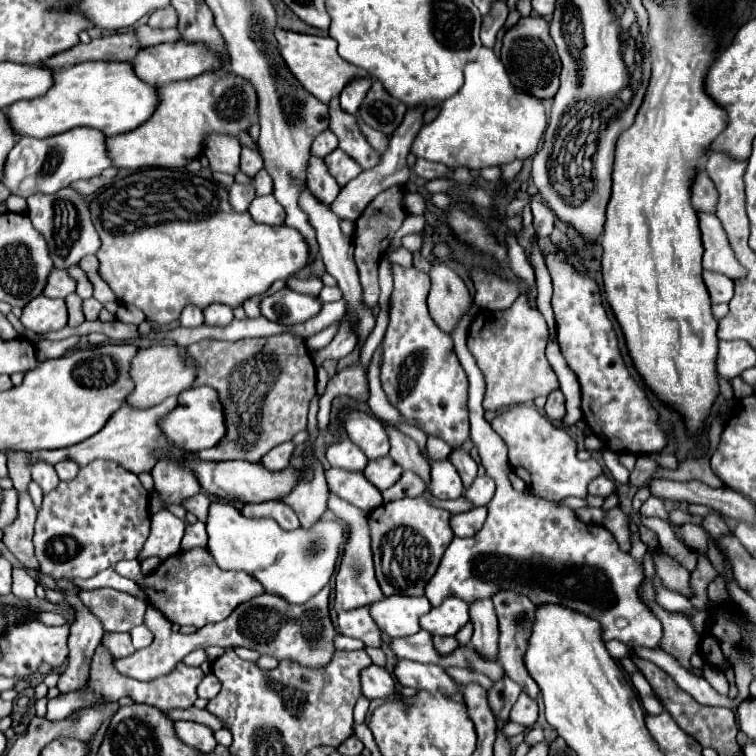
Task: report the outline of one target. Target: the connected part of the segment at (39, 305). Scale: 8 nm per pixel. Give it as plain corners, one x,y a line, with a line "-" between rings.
36,297
30,301
22,311
22,325
34,333
48,333
62,329
66,325
68,313
64,299
50,299
50,297

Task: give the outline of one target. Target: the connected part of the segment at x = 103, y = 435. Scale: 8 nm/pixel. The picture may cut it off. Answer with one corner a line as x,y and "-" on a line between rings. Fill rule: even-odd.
174,395
164,399
160,405
154,405
154,407
148,407
148,409
134,409
132,405
124,405
108,419
108,423
96,435
92,435
86,441
76,443
72,447
54,449
54,451
36,451
36,453
32,453
32,461
42,459
42,461
56,465
62,459
72,459
80,467
84,467
84,465
88,465
96,459
110,459
110,461
116,461
118,465
122,465
124,469
128,469
136,475
150,471
158,461
158,451
172,451
174,449
172,443
168,441
168,437
160,431
158,421
164,415
168,415
176,405
178,405
178,401
176,401

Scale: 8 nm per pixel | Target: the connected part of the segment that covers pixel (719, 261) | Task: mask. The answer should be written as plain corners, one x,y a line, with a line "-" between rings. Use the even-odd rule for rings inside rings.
700,211
698,223
700,223
702,245
704,245
704,259
702,259
704,269
724,273
732,279
742,279
746,275
746,271
736,261
734,251
730,249
728,237
720,225
720,219
714,213

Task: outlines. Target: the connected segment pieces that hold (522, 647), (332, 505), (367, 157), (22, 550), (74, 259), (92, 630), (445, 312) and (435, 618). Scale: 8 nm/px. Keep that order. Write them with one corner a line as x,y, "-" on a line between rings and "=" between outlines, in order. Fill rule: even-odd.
502,591
494,595
494,607
496,607
496,617
500,623
500,665
504,667
504,671
522,685
522,691
528,693
530,697
538,697
540,689
536,685
536,681
530,677
528,669
524,669
524,653
528,649
528,637
532,635
532,625
536,621
536,605
520,595
520,593
512,593
512,591
=
330,495
328,509
336,515
338,521
348,525
348,541
342,553
342,561
336,573
336,591
334,591
334,611
350,611
364,605
372,605
374,601
380,601
384,595
380,591
380,585
374,575
374,563
372,563
372,547
370,547
370,533
368,533
368,515
354,505
342,501
336,495
=
338,99
330,101
330,131
338,137
338,147
362,169
372,169
376,163
380,163
380,153
370,147
356,123
356,117
340,109
=
28,491
18,493
18,515
8,527
4,527
4,545
16,555
16,559
24,567
38,571
40,565
34,557
34,547
32,547
34,523
36,523
36,507
=
66,187
66,189
60,189
60,193
52,193
52,195
34,193
26,201
30,207
28,217
30,217
32,225
46,239
48,249
50,249
50,257
52,257
56,269
68,269
68,267
76,265
84,255
98,251
100,239
98,239
98,233
90,221
88,205
78,191
=
68,591
66,601
74,609
76,619
70,625
68,665
60,673
60,679
58,679
58,689
62,694
82,689
86,685
88,671
90,671
90,659
104,637
104,627
100,625
100,619
82,605
76,593
=
434,261
432,271
432,289
428,295
428,309
436,325
444,333
452,333
452,325
460,319
460,313
472,305
472,297
464,281
444,263
=
448,597
440,607
434,607
430,613
420,617
420,627
432,635
452,637
468,621
468,603
458,597

